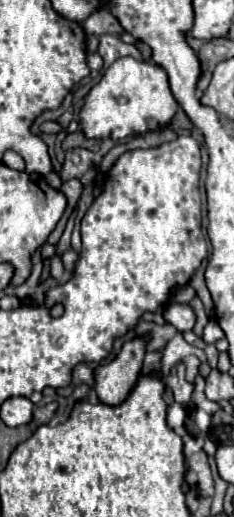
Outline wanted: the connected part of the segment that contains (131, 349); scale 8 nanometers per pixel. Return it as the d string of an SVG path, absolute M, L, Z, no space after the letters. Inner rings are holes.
M134 339L126 343L112 363L100 365L94 371L94 389L98 393L100 403L114 407L128 397L142 371L146 353L144 345L146 339Z

